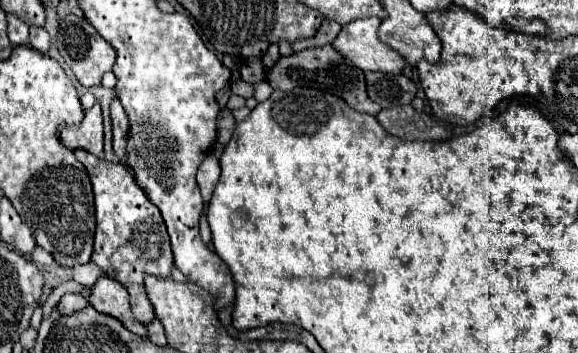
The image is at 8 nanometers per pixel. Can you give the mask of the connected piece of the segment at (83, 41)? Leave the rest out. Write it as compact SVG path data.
M65 16L59 22L59 34L57 36L59 36L57 38L57 48L59 48L61 56L65 58L65 62L69 64L69 68L73 70L79 84L85 86L85 88L99 86L103 74L109 72L113 68L113 64L115 64L117 54L111 48L111 44L105 42L85 18L77 18L77 16Z

